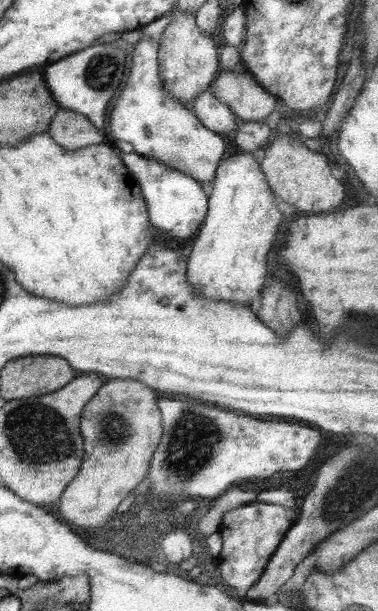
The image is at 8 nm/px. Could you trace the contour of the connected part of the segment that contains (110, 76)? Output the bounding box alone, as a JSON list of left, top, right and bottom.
[42,43,124,130]

